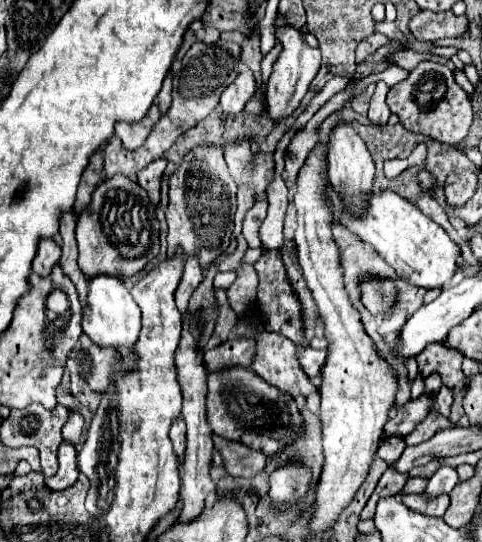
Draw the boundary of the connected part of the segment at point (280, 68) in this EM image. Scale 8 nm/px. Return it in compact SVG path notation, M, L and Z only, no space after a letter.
M278 18L276 22L276 36L282 42L284 50L278 56L278 60L274 62L270 80L268 80L268 88L266 88L266 100L268 100L268 116L274 124L282 122L284 118L288 118L302 102L302 98L308 92L310 82L314 80L318 68L320 68L320 48L310 48L304 44L300 30L292 28L286 24L284 18Z

